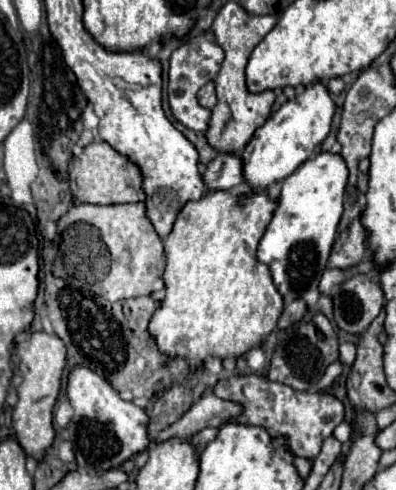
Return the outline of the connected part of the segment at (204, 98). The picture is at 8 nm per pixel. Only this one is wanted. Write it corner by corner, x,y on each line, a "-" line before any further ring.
208,82
206,86
202,86
202,90
198,92
198,100
204,108
216,106
216,86
214,86
214,82

